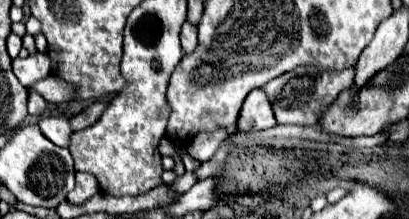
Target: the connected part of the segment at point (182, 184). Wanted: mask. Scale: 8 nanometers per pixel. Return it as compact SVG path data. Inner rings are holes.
M186 171L186 173L184 173L180 179L176 179L176 181L170 185L170 189L172 189L174 193L178 193L178 195L180 195L180 193L188 191L188 189L190 189L194 183L196 183L196 177L194 177L192 173L188 173L188 171Z

